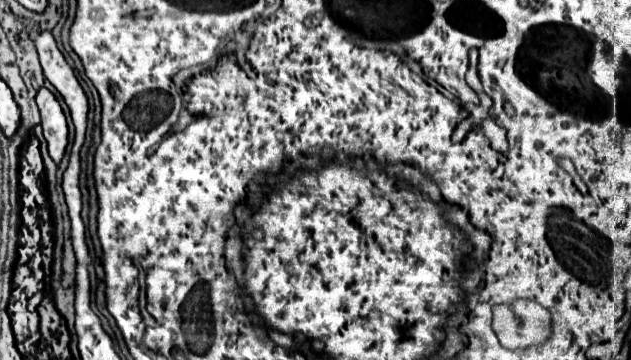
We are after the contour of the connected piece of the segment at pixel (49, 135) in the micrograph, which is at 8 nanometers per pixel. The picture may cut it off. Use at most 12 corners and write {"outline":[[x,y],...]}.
{"outline":[[46,87],[38,91],[42,129],[53,161],[68,145],[66,117]]}

